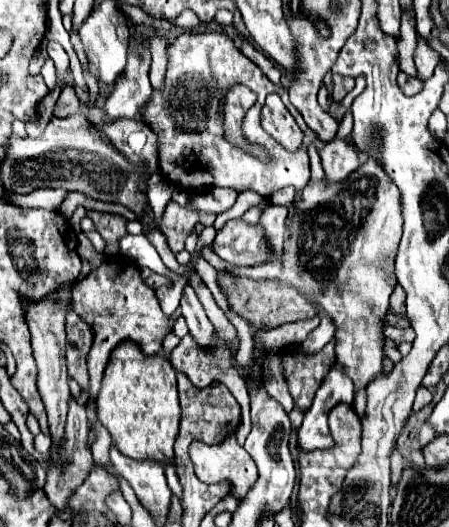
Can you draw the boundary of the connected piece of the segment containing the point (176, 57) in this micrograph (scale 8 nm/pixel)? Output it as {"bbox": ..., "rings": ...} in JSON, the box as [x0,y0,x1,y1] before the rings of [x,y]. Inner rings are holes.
{"bbox":[144,33,314,197],"rings":[[[184,33],[178,35],[176,41],[168,49],[168,69],[166,69],[166,91],[154,93],[150,103],[144,107],[144,121],[158,133],[160,141],[160,171],[166,179],[174,181],[180,187],[198,189],[202,185],[214,185],[214,187],[230,187],[238,193],[250,189],[262,197],[270,197],[274,191],[292,185],[296,191],[300,191],[308,179],[310,179],[310,161],[306,155],[306,147],[312,145],[314,131],[306,129],[306,123],[302,115],[286,103],[288,111],[294,115],[298,125],[304,131],[304,141],[298,151],[284,149],[276,139],[272,139],[260,125],[260,107],[264,103],[264,97],[268,93],[280,93],[280,87],[276,87],[262,69],[252,63],[248,57],[242,55],[232,43],[232,39],[224,33]],[[232,83],[244,83],[256,93],[256,103],[250,107],[250,111],[244,117],[244,135],[254,143],[264,143],[268,151],[274,155],[274,165],[264,165],[262,161],[248,155],[244,149],[234,147],[224,139],[222,127],[218,127],[218,115],[214,115],[214,97],[224,97],[226,89]],[[188,153],[194,153],[194,167],[186,175],[182,175],[176,167],[178,161],[186,159]],[[192,171],[200,173],[200,179],[190,179]]]}

